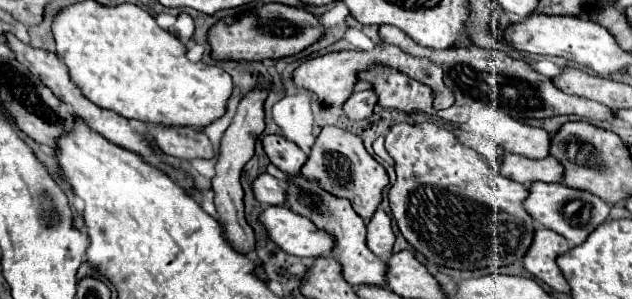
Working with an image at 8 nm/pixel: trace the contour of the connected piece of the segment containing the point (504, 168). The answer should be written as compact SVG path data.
M505 153L501 157L499 171L503 177L513 179L513 181L523 183L523 185L529 185L533 181L551 181L551 183L563 181L561 163L557 163L557 159L553 159L553 157L527 159L521 155Z

